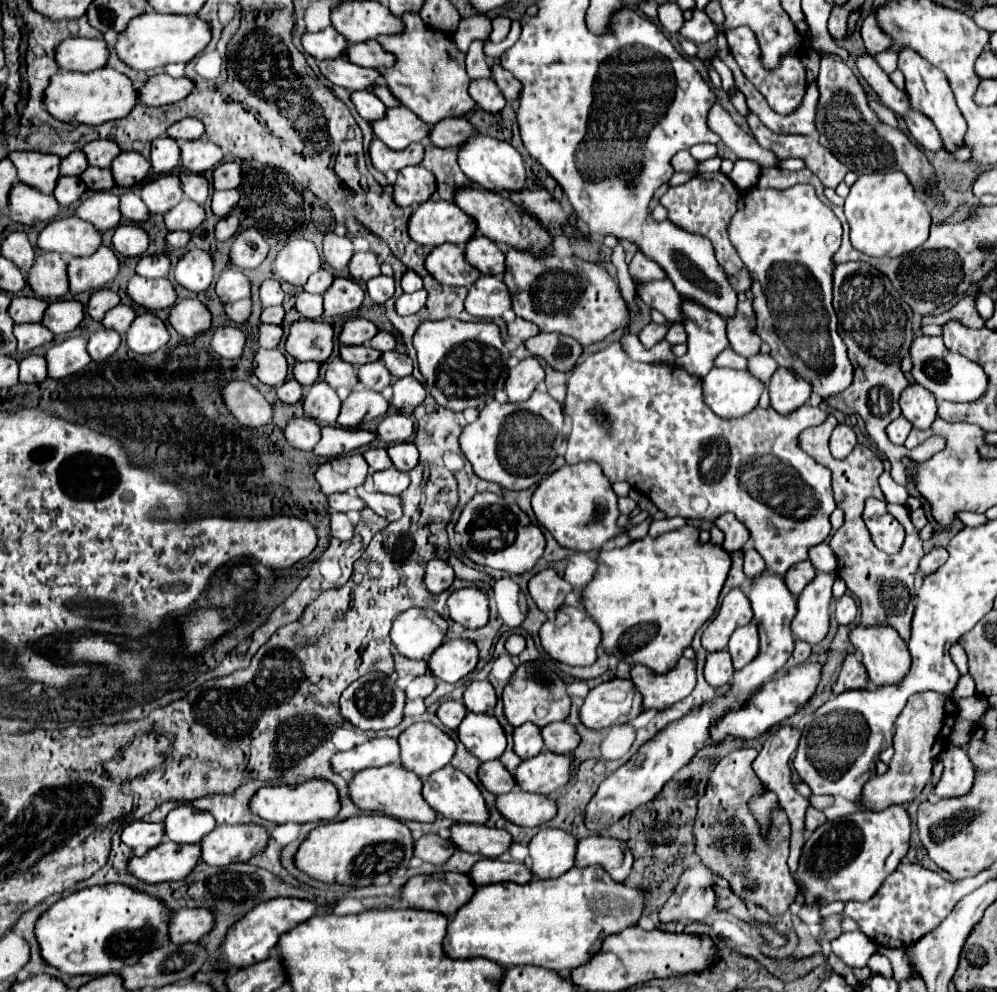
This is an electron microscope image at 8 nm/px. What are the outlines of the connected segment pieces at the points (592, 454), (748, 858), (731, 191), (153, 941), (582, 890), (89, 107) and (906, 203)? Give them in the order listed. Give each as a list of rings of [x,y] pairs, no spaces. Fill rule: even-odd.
[[[616,342],[616,344],[610,344],[608,348],[588,356],[584,362],[580,362],[574,370],[572,370],[572,376],[568,380],[568,394],[566,394],[566,402],[564,402],[564,412],[572,418],[572,432],[570,432],[570,438],[568,438],[568,450],[566,450],[566,462],[568,464],[576,464],[576,462],[596,462],[602,466],[602,472],[604,476],[610,480],[610,482],[618,482],[618,480],[624,480],[628,484],[632,484],[632,488],[636,488],[640,494],[648,496],[656,506],[658,510],[666,512],[666,516],[682,516],[685,519],[702,519],[708,520],[708,522],[714,522],[720,514],[724,512],[732,512],[736,514],[736,518],[750,530],[750,544],[752,548],[756,548],[756,552],[764,558],[766,562],[766,568],[768,570],[774,570],[778,574],[784,574],[792,564],[796,562],[802,562],[808,558],[808,550],[820,542],[824,542],[832,530],[830,526],[830,514],[834,512],[836,504],[834,504],[834,494],[832,494],[832,482],[830,482],[830,472],[828,468],[824,468],[822,464],[818,464],[816,460],[812,460],[812,456],[808,456],[800,444],[798,444],[798,436],[802,430],[810,428],[810,426],[818,426],[822,424],[826,418],[828,418],[828,412],[824,412],[822,408],[814,408],[810,404],[804,404],[800,410],[784,416],[784,414],[778,414],[774,408],[754,408],[750,414],[746,414],[744,418],[734,418],[734,420],[722,420],[720,416],[716,416],[708,404],[704,402],[704,396],[702,396],[702,380],[698,376],[692,376],[688,372],[684,372],[682,368],[672,368],[672,366],[666,366],[666,364],[644,364],[644,362],[634,362],[630,360],[622,346]],[[594,408],[600,408],[604,414],[608,414],[614,422],[614,430],[612,434],[606,434],[604,428],[596,422],[592,410]]]
[[[742,748],[732,750],[716,764],[706,794],[698,802],[700,808],[694,826],[696,852],[706,866],[728,880],[730,888],[742,900],[750,900],[766,908],[770,914],[780,916],[790,908],[798,894],[788,868],[790,824],[784,810],[778,810],[774,816],[772,832],[768,832],[766,838],[756,832],[758,826],[748,812],[748,800],[756,792],[764,792],[764,786],[752,770],[752,762],[756,756],[758,752],[754,748]]]
[[[716,172],[716,174],[696,174],[686,184],[670,188],[660,198],[660,204],[668,210],[668,220],[674,226],[678,226],[690,234],[704,236],[712,242],[714,252],[716,252],[716,260],[726,270],[726,274],[736,274],[744,266],[742,260],[738,258],[734,246],[730,244],[728,232],[726,232],[726,226],[736,212],[738,194],[740,194],[740,190],[732,184],[732,180],[728,180],[728,176],[724,176],[722,172]]]
[[[104,884],[84,888],[74,892],[60,902],[56,902],[36,924],[36,936],[40,942],[42,958],[66,974],[108,974],[120,972],[124,966],[136,964],[144,952],[152,952],[152,948],[160,948],[170,942],[168,924],[172,910],[164,906],[164,900],[156,900],[156,896],[148,896],[146,892],[136,892],[126,884]]]
[[[570,868],[564,876],[554,880],[534,880],[528,884],[504,882],[486,884],[476,888],[472,900],[456,912],[448,924],[448,934],[444,938],[444,950],[452,958],[488,958],[502,966],[534,964],[550,968],[568,976],[580,964],[586,964],[596,954],[596,942],[610,934],[618,934],[628,926],[636,926],[644,912],[644,896],[648,888],[636,888],[628,884],[602,882],[588,874],[588,868]]]
[[[106,66],[88,74],[82,74],[82,72],[54,74],[50,80],[50,86],[44,92],[44,104],[46,104],[46,110],[62,122],[96,126],[96,124],[104,124],[104,122],[120,120],[128,116],[128,112],[132,112],[138,100],[136,100],[136,90],[132,80],[126,74]]]
[[[902,172],[860,176],[850,186],[844,214],[850,224],[852,246],[868,256],[902,256],[922,246],[930,230],[930,210]]]

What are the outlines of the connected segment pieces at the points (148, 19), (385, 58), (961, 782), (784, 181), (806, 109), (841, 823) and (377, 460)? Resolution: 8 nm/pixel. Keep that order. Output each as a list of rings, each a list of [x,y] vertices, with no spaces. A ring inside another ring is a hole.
[[[148,10],[132,18],[128,28],[118,36],[116,52],[126,64],[130,64],[136,70],[152,70],[174,62],[190,62],[206,48],[210,40],[212,28],[198,16],[168,16]]]
[[[366,40],[366,42],[360,42],[360,44],[352,44],[346,52],[348,60],[358,64],[358,66],[364,66],[364,68],[390,68],[396,58],[390,54],[390,52],[384,52],[384,48],[376,42],[376,40]]]
[[[948,744],[940,754],[944,764],[944,774],[936,784],[936,794],[940,798],[954,798],[964,796],[974,784],[974,766],[968,760],[968,754],[962,746]]]
[[[760,168],[760,180],[758,186],[772,186],[772,188],[786,188],[786,186],[794,186],[798,182],[810,182],[816,188],[816,194],[820,198],[824,198],[824,186],[820,184],[820,180],[816,180],[816,176],[808,170],[800,170],[800,172],[788,172],[782,168]]]
[[[718,50],[718,56],[732,70],[736,88],[746,96],[746,104],[748,104],[750,112],[754,112],[766,128],[770,128],[772,132],[788,132],[788,134],[804,134],[804,136],[812,134],[816,130],[816,104],[820,98],[820,92],[816,90],[816,82],[808,84],[804,104],[798,110],[794,110],[788,116],[780,116],[780,114],[772,112],[768,108],[768,104],[764,104],[764,96],[760,96],[760,92],[756,92],[756,88],[752,88],[752,84],[748,84],[748,80],[744,80],[740,66],[736,64],[736,60],[732,58],[732,54],[728,50]]]
[[[902,804],[888,806],[880,812],[854,812],[850,816],[842,816],[838,820],[826,822],[820,828],[812,832],[812,836],[806,840],[802,848],[802,856],[798,862],[798,870],[792,874],[794,880],[800,886],[800,892],[804,896],[804,904],[818,904],[820,908],[830,902],[866,902],[870,900],[884,878],[896,870],[900,860],[906,856],[910,846],[910,830],[912,822]]]
[[[372,448],[372,450],[364,452],[364,458],[366,458],[366,462],[372,470],[388,470],[388,468],[394,466],[384,448]]]

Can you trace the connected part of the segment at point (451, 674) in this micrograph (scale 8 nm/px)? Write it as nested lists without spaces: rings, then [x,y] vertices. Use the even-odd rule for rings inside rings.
[[[446,640],[428,660],[430,672],[444,682],[458,682],[478,664],[478,648],[472,640]]]

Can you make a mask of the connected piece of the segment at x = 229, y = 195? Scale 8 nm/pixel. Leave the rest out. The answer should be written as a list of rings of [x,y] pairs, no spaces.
[[[222,190],[222,192],[214,192],[212,196],[212,212],[216,216],[228,216],[230,210],[238,204],[240,200],[240,190]]]

